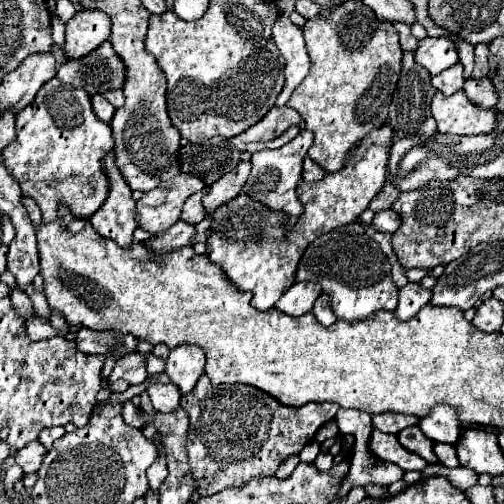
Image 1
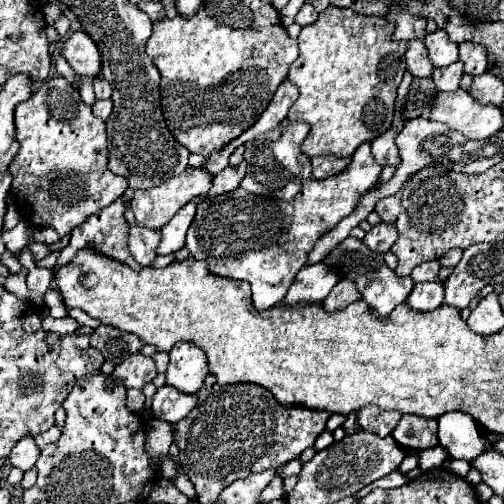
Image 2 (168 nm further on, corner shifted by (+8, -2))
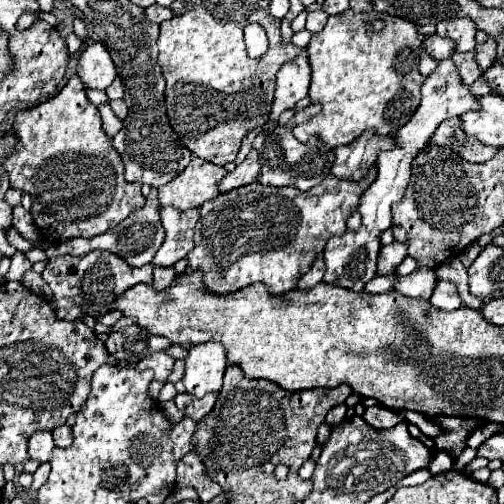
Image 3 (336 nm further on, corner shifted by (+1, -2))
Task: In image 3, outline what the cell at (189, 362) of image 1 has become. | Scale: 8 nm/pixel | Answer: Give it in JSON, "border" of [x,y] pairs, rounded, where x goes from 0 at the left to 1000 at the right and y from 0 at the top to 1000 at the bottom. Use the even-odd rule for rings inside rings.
{"border":[[[399,681],[379,688],[375,708],[367,712],[367,748],[363,748],[371,780],[399,792],[419,776],[438,776],[446,728],[450,708],[442,685]]]}

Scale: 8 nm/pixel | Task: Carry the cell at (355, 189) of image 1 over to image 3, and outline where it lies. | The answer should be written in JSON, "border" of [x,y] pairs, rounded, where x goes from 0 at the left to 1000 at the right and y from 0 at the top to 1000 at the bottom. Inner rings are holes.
{"border":[[[732,335],[728,351],[716,359],[653,347],[613,379],[585,371],[522,371],[506,359],[438,383],[427,399],[411,399],[395,411],[399,431],[387,446],[387,490],[371,506],[375,534],[403,538],[407,573],[431,585],[466,581],[510,558],[526,562],[542,585],[562,585],[589,569],[589,558],[617,534],[637,494],[645,494],[649,474],[688,454],[688,435],[708,415],[712,391],[744,351],[748,339]]]}

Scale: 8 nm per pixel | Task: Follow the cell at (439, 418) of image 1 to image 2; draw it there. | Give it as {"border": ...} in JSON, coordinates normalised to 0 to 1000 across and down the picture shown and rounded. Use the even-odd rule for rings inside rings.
{"border":[[[893,815],[869,831],[869,883],[901,911],[933,915],[972,879],[952,863],[944,835],[929,819]]]}

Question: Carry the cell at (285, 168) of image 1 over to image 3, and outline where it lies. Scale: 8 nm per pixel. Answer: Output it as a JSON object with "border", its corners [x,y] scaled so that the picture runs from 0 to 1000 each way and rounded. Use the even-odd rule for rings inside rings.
{"border":[[[613,204],[605,216],[589,220],[585,232],[569,248],[550,248],[546,256],[526,260],[526,264],[514,264],[506,272],[502,292],[514,300],[514,312],[522,319],[518,343],[510,351],[510,359],[518,367],[542,367],[542,371],[577,367],[577,371],[589,371],[597,379],[613,379],[617,371],[633,367],[657,343],[657,331],[665,323],[665,300],[657,292],[649,292],[645,284],[637,284],[629,272],[617,272],[609,284],[597,284],[577,264],[585,248],[609,240],[633,216],[637,216],[637,204]]]}

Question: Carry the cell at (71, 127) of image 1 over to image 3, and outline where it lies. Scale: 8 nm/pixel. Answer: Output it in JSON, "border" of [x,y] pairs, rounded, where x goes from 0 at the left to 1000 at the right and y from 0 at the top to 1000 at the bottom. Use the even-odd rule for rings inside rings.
{"border":[[[145,149],[133,169],[97,200],[38,220],[26,244],[26,264],[34,272],[30,304],[6,319],[18,343],[22,371],[42,375],[62,387],[62,427],[69,450],[109,478],[133,478],[145,470],[188,470],[256,431],[260,419],[288,407],[276,363],[256,363],[244,351],[244,319],[224,296],[220,276],[204,264],[196,216],[173,196],[169,169],[157,149]]]}

